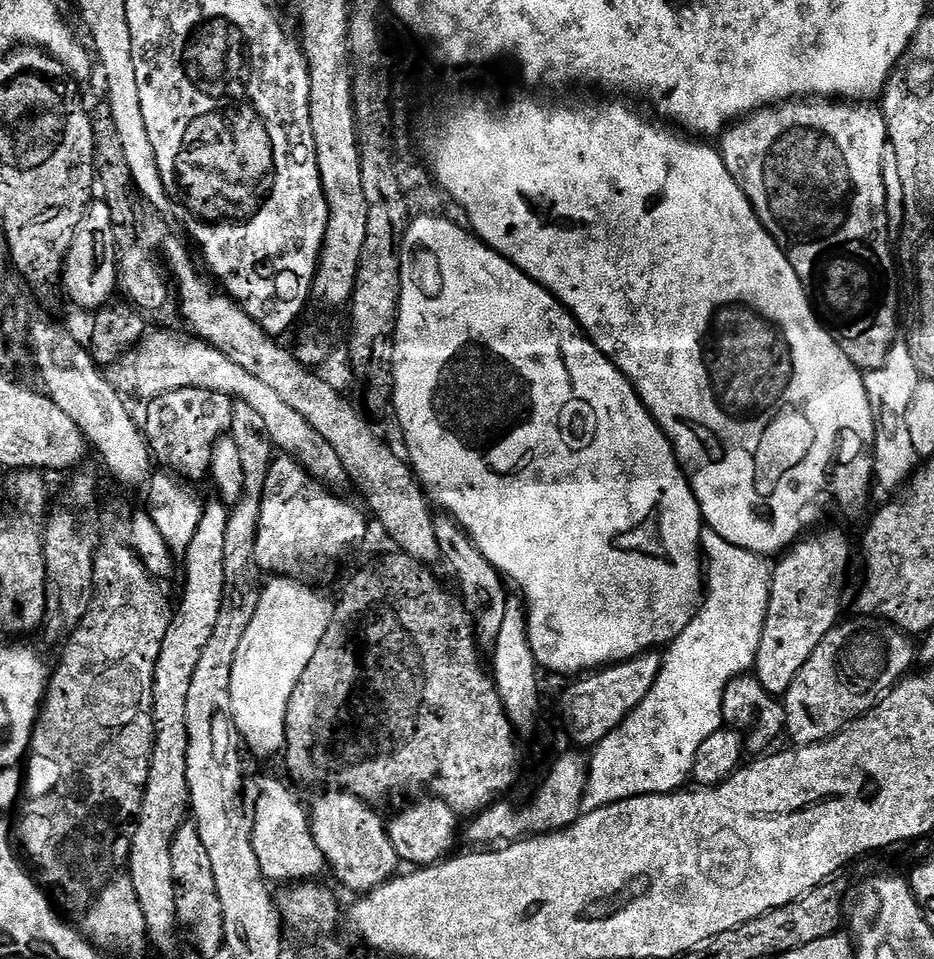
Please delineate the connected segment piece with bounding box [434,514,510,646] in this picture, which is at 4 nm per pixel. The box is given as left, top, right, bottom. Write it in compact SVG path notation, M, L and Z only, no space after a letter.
M440 514L435 517L434 531L438 544L441 546L443 559L448 562L449 566L456 571L456 576L460 579L460 584L464 587L463 595L469 601L473 600L476 604L484 604L484 609L474 616L476 625L476 639L481 645L495 645L498 638L498 630L502 626L502 618L506 610L506 602L510 595L509 589L504 589L506 585L505 577L497 568L478 550L478 546L470 538L470 534L460 523L453 520L447 514Z

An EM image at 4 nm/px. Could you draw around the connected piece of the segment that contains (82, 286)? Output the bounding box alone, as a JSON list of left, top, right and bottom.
[62,202,118,310]

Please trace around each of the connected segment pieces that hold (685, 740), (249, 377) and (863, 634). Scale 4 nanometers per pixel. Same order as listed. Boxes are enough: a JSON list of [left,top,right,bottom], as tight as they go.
[[580,527,772,813],[106,331,345,486],[782,618,918,748]]

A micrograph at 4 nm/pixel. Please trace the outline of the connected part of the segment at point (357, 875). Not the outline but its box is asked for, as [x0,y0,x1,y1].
[310,790,402,894]

